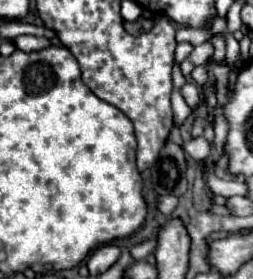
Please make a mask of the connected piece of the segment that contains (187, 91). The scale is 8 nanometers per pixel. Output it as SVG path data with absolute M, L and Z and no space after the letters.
M185 83L183 89L181 89L185 101L189 107L195 107L199 101L201 101L201 91L199 91L199 85L197 83Z

